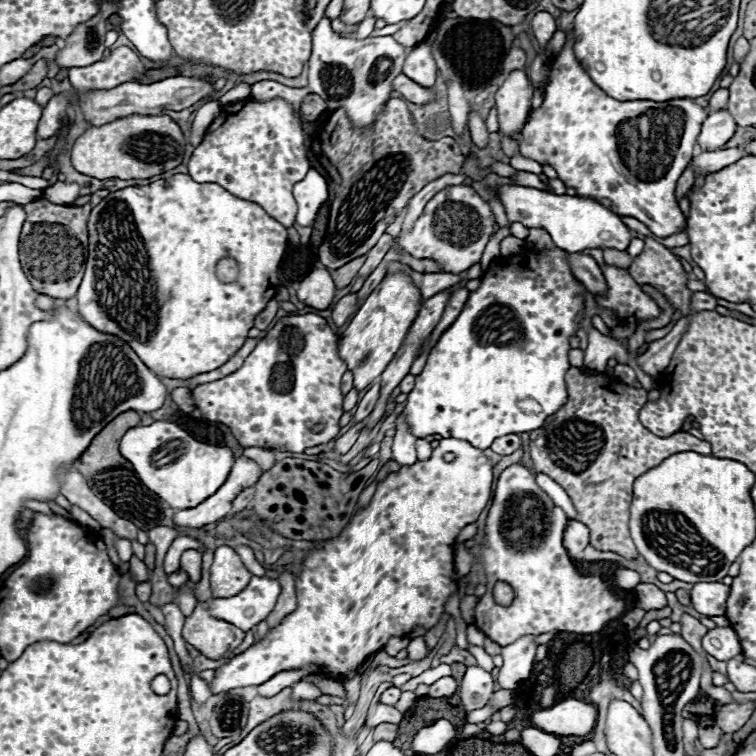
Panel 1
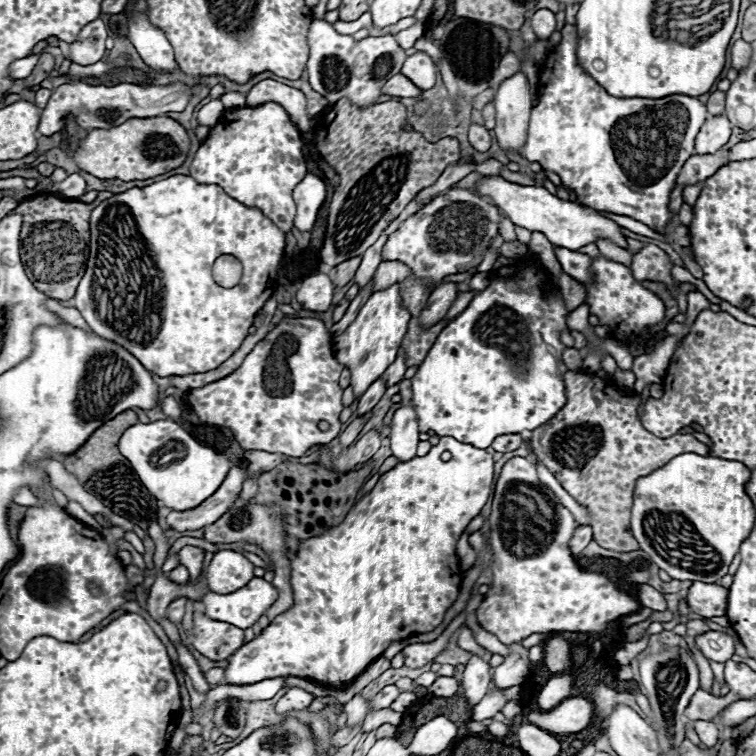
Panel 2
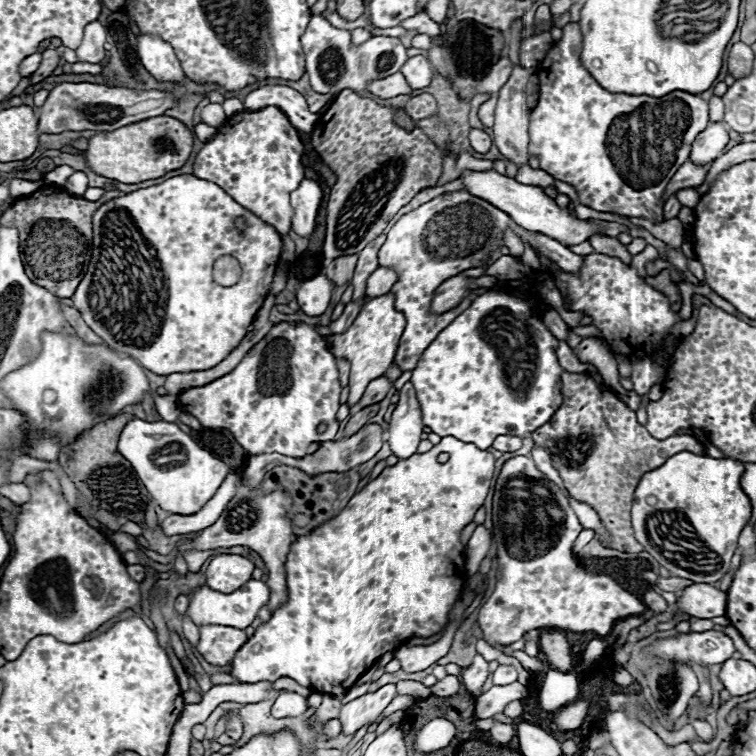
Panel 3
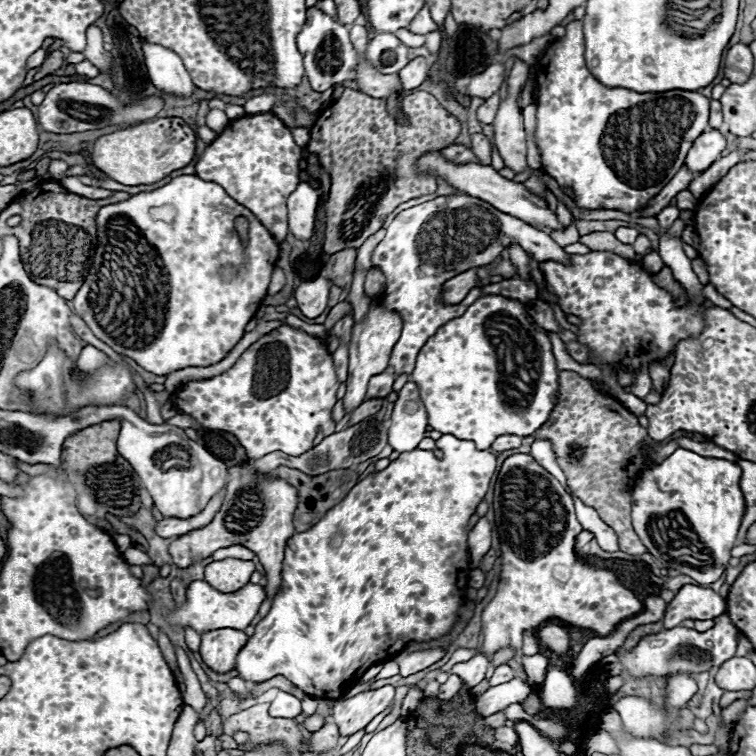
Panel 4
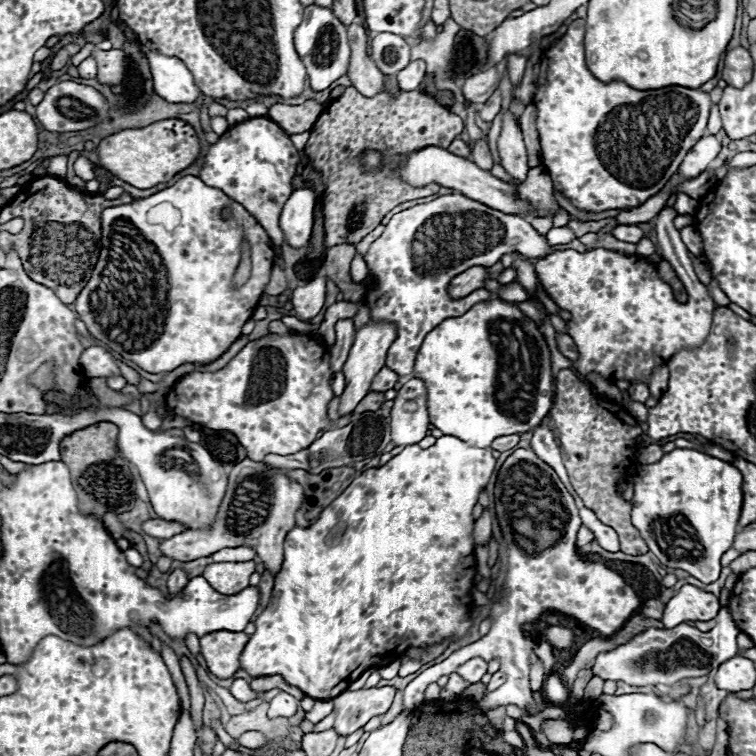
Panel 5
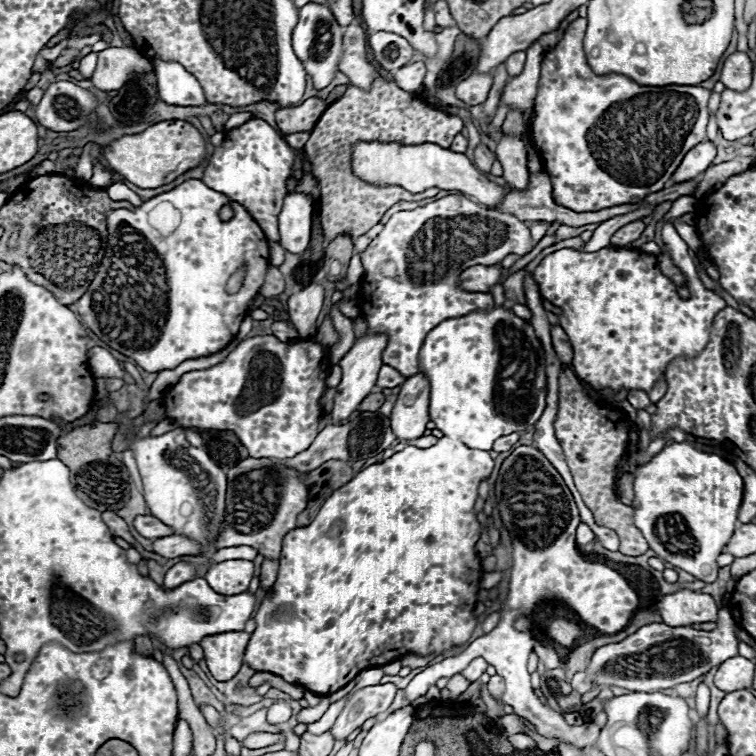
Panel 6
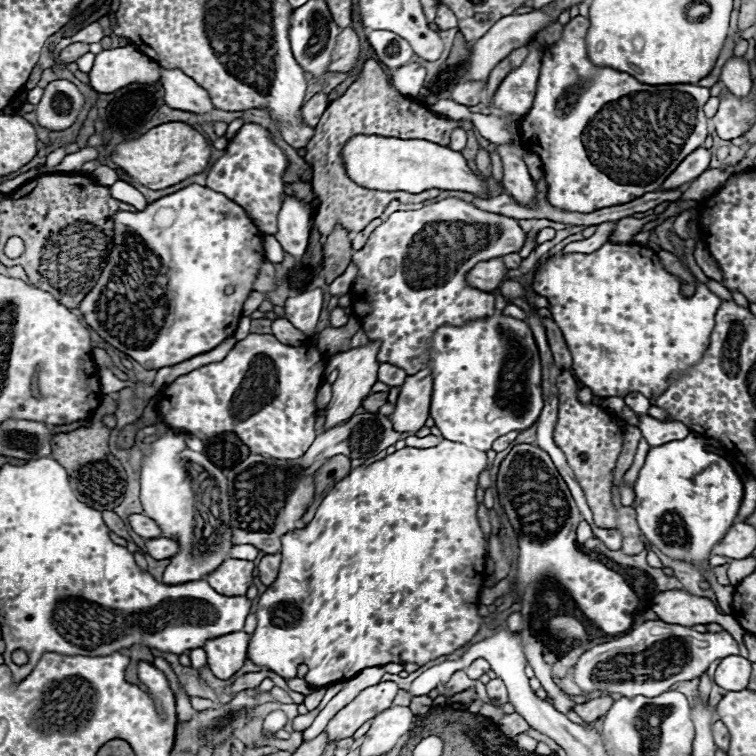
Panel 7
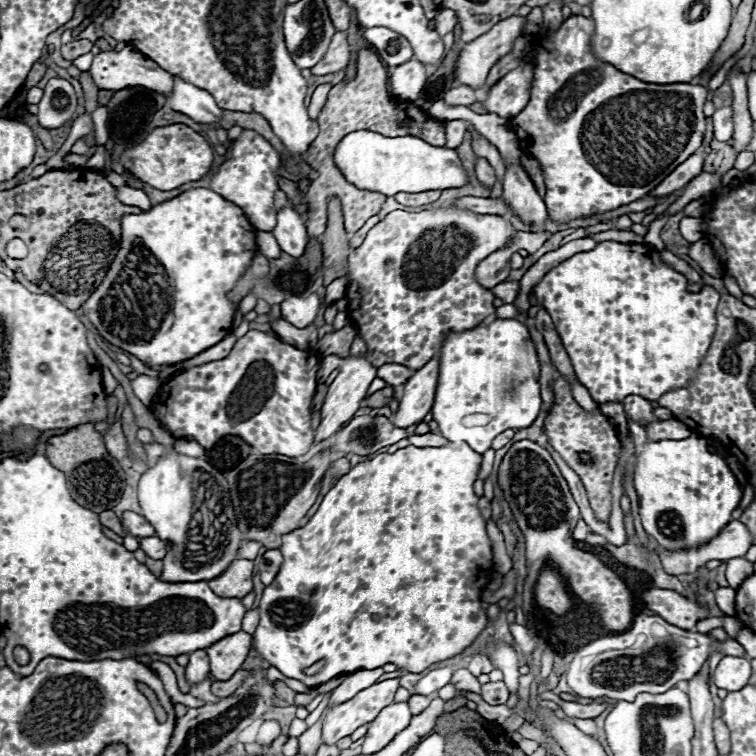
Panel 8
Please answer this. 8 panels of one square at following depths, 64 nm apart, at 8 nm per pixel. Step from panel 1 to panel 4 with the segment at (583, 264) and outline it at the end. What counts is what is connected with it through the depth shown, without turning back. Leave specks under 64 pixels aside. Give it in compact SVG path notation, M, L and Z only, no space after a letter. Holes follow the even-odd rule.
M468 194L438 196L430 202L408 208L394 218L394 222L386 230L384 240L376 246L372 262L374 268L382 270L388 278L388 288L380 296L380 300L386 308L398 312L404 320L402 336L390 356L390 368L394 368L396 374L410 374L414 370L416 356L426 340L434 336L436 330L442 328L442 324L450 322L454 316L462 316L466 308L486 295L480 287L476 287L468 293L467 301L446 306L438 302L442 284L458 272L494 262L496 256L506 248L506 238L508 244L518 242L538 262L554 260L560 264L570 264L570 254L564 252L564 248L558 246L550 238L550 234L538 228L530 228L518 218L506 216L488 202Z

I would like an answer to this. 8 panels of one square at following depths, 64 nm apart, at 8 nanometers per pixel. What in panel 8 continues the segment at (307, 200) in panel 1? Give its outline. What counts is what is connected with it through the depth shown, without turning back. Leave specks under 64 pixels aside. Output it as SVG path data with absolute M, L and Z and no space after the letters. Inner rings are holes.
M286 204L278 212L278 224L272 230L272 234L276 236L280 248L286 254L290 254L294 258L300 258L304 254L304 248L306 248L306 242L308 242L308 232L306 232L304 218L296 210L294 204Z

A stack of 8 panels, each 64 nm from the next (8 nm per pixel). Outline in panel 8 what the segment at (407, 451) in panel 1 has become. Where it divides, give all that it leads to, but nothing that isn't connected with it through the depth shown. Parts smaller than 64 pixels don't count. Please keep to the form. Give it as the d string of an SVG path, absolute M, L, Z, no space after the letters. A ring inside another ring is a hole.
M434 356L424 368L416 370L404 384L404 394L394 416L394 426L408 428L418 426L434 404L434 392L438 382L438 356Z

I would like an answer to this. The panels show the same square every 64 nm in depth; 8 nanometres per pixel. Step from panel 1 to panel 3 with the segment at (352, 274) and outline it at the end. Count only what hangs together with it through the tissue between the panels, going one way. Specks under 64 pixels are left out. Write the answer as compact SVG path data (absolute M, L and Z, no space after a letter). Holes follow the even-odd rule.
M342 256L338 260L334 260L328 268L328 278L336 284L336 286L342 286L342 284L348 284L352 280L352 274L354 274L354 268L356 268L356 262L358 262L358 256Z

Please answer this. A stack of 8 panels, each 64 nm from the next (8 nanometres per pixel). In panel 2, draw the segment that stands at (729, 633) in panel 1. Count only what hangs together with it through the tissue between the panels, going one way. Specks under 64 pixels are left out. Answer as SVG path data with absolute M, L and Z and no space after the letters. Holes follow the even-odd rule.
M710 630L706 634L700 634L696 638L696 644L702 650L702 654L714 662L730 660L736 650L736 640L730 634L718 632L718 630Z

